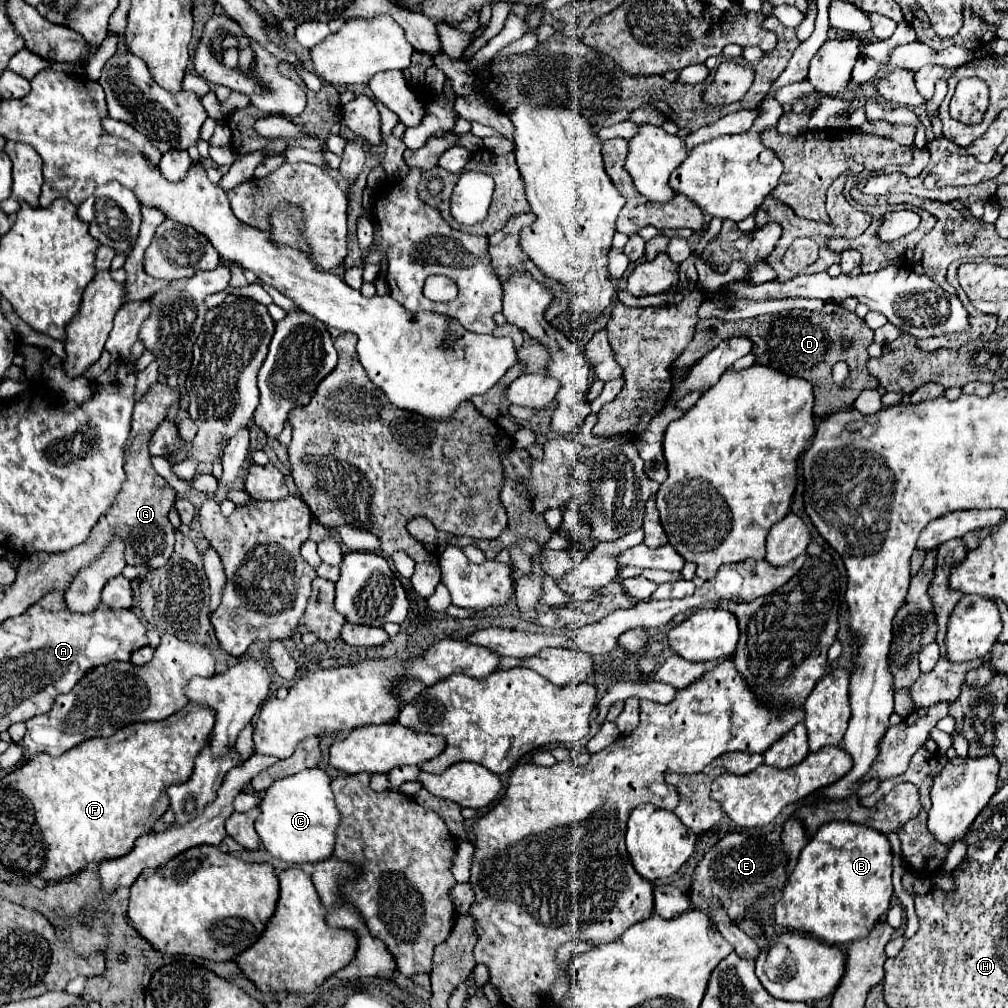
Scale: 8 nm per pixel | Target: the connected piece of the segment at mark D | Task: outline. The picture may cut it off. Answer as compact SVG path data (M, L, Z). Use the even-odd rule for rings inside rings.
M826 303L820 311L792 309L784 313L760 315L760 317L740 319L740 321L722 321L718 317L700 319L696 323L692 345L688 345L688 349L684 349L684 353L676 359L674 369L686 371L686 367L692 367L720 341L730 337L748 337L754 343L752 353L756 355L756 363L810 381L814 385L814 397L816 397L814 415L820 419L830 413L850 409L862 389L878 387L878 381L866 369L866 363L870 359L868 345L874 341L874 331L866 325L864 319L856 317L856 313L852 311L846 311L838 303ZM842 339L848 339L850 347L842 347ZM836 361L846 361L852 369L852 375L844 383L844 387L836 387L832 381L832 365Z

